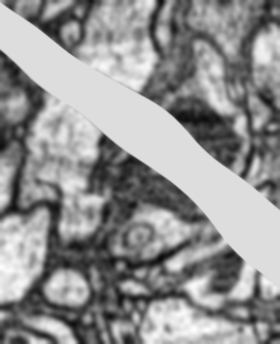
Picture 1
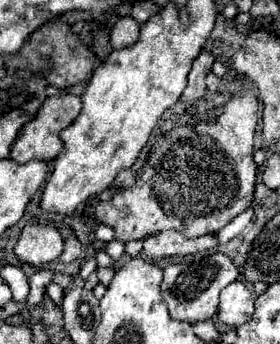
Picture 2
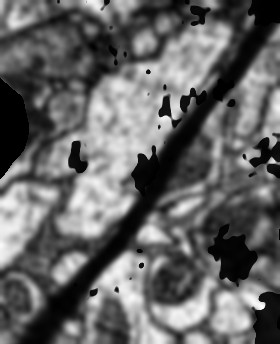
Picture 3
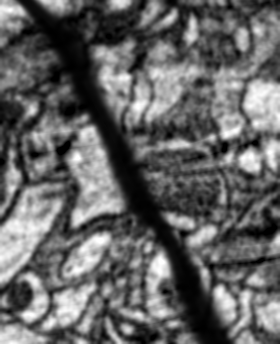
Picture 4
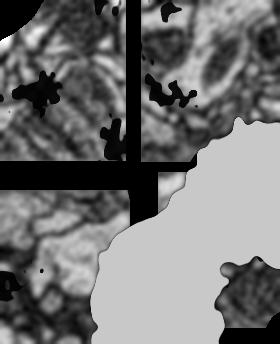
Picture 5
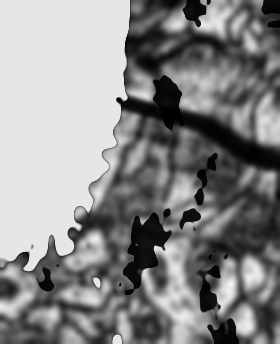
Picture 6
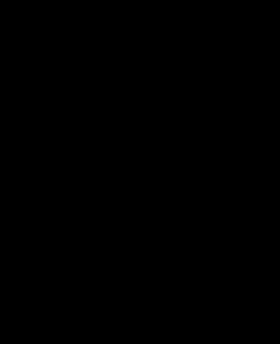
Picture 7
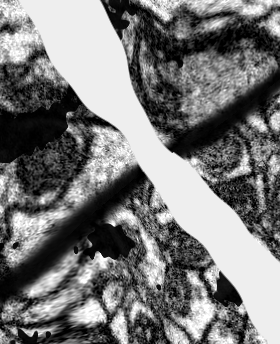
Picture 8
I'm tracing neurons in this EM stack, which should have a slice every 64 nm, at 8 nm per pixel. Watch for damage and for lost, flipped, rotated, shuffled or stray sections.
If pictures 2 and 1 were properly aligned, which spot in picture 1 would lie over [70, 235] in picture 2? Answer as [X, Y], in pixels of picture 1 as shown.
[96, 277]

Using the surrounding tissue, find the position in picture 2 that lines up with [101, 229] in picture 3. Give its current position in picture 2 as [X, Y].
[77, 209]

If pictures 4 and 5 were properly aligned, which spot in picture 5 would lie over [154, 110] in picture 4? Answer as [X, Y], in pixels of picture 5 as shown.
[33, 208]

